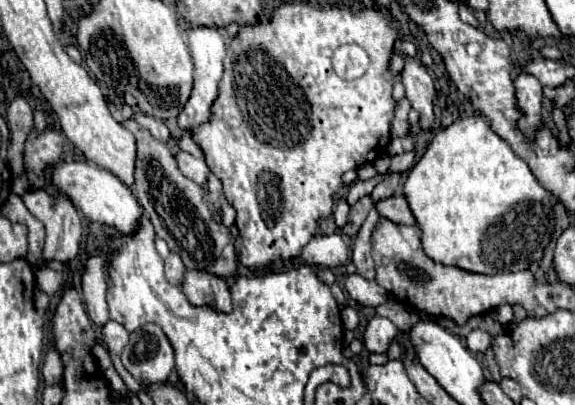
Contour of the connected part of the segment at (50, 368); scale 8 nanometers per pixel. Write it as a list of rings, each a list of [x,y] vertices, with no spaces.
[[[48,351],[46,355],[46,361],[44,361],[44,369],[42,369],[42,375],[46,379],[48,385],[60,385],[62,383],[62,371],[64,371],[64,363],[60,359],[60,355],[56,351]]]

